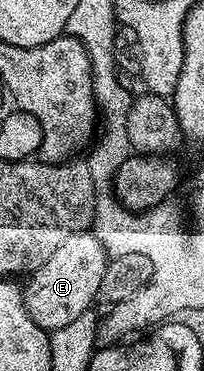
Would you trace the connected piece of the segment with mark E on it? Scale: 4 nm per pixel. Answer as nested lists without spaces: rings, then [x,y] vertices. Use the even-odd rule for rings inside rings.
[[[89,229],[80,230],[77,234],[70,234],[40,268],[25,279],[22,295],[28,316],[40,328],[53,332],[64,328],[98,302],[100,280],[104,280],[104,268],[108,261],[108,247],[100,241]]]

